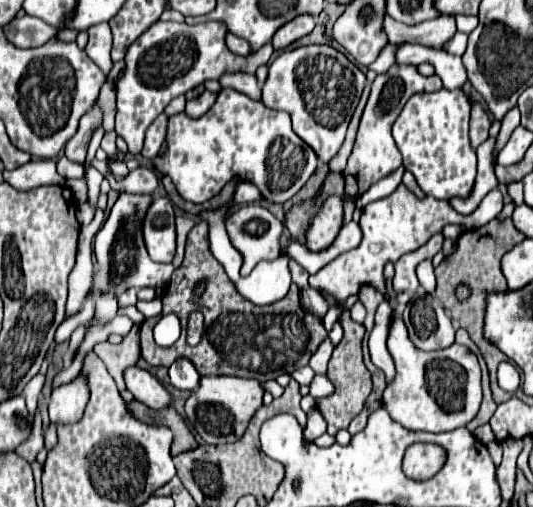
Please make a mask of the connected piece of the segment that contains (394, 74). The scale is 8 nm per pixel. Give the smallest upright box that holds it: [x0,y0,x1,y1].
[343,65,443,197]

